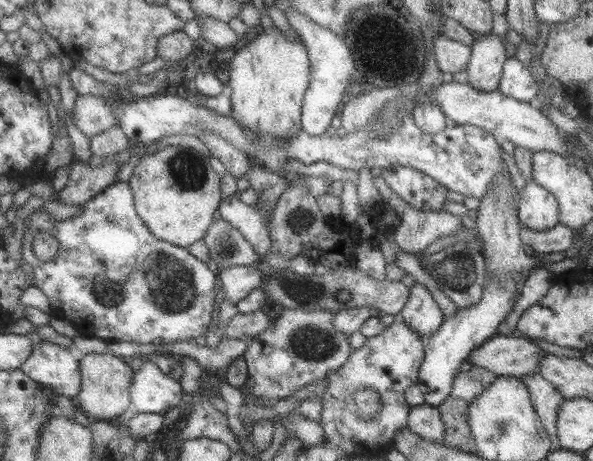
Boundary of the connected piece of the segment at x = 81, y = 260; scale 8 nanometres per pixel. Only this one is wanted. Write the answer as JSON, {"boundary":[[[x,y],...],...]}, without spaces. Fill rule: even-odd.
{"boundary":[[[119,180],[108,185],[99,193],[91,196],[85,203],[82,203],[80,207],[82,207],[82,209],[79,213],[75,213],[73,217],[63,219],[63,221],[55,221],[49,213],[45,213],[45,211],[37,208],[25,221],[23,237],[21,239],[22,258],[32,267],[32,272],[34,273],[34,286],[42,291],[49,302],[49,314],[57,319],[61,318],[70,321],[71,325],[81,336],[98,337],[104,341],[132,341],[133,343],[142,344],[147,348],[161,343],[171,343],[172,341],[195,340],[199,335],[204,335],[206,329],[209,329],[211,326],[209,322],[211,321],[211,311],[213,311],[213,301],[215,301],[216,294],[213,290],[213,285],[215,285],[215,274],[207,268],[205,263],[189,254],[186,248],[179,247],[177,244],[173,245],[166,241],[161,241],[160,239],[155,239],[155,237],[151,235],[149,230],[147,230],[145,225],[139,220],[139,216],[137,216],[133,203],[132,191],[129,185],[127,185],[127,182]],[[39,231],[55,236],[58,241],[57,255],[51,261],[42,262],[41,260],[37,260],[35,254],[31,251],[30,244],[32,238]]]}

